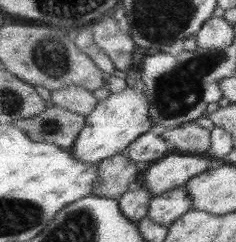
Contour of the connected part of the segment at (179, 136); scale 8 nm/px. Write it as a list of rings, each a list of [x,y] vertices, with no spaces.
[[[187,121],[163,131],[160,138],[169,144],[172,153],[204,155],[210,144],[210,131],[196,121]]]

